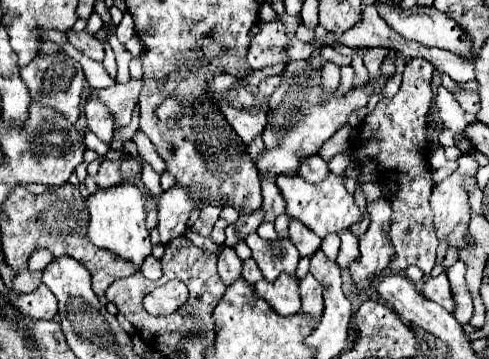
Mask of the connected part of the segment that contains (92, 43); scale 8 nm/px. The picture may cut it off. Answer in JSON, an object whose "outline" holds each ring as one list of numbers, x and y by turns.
{"outline":[[69,30,67,36,69,36,69,42,71,42,77,50,81,50,85,56,89,56,91,60,103,62,105,48,103,48,103,44,101,44,95,36,87,34,85,30,83,30,83,32,73,32,73,30]]}

